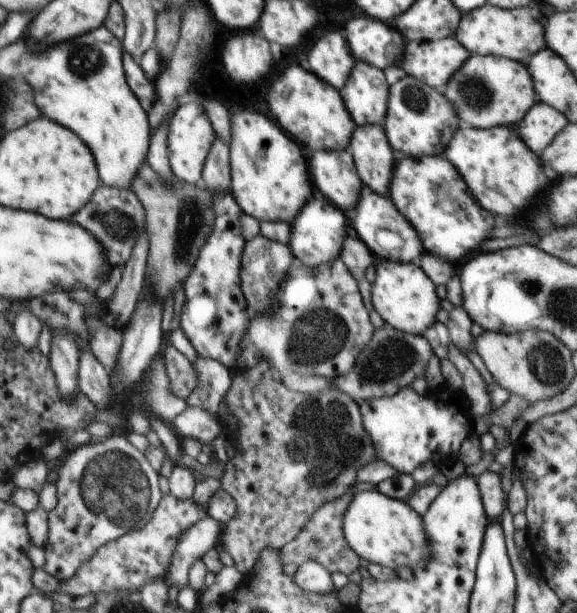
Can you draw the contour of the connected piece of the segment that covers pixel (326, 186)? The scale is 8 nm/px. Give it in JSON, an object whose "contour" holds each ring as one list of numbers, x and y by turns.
{"contour":[[348,149,313,151,309,157,308,169,312,185,317,187,329,202,346,214,355,209,364,184]]}

